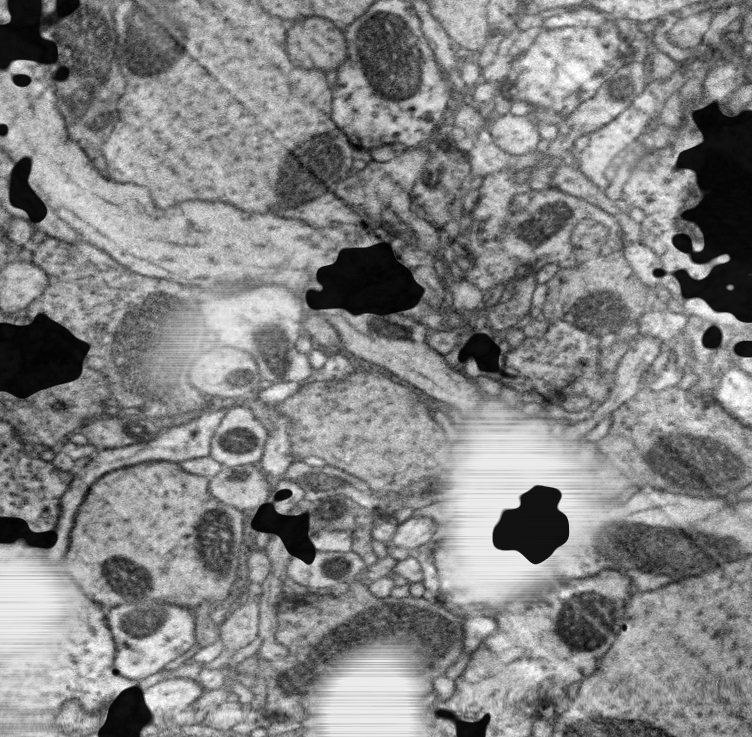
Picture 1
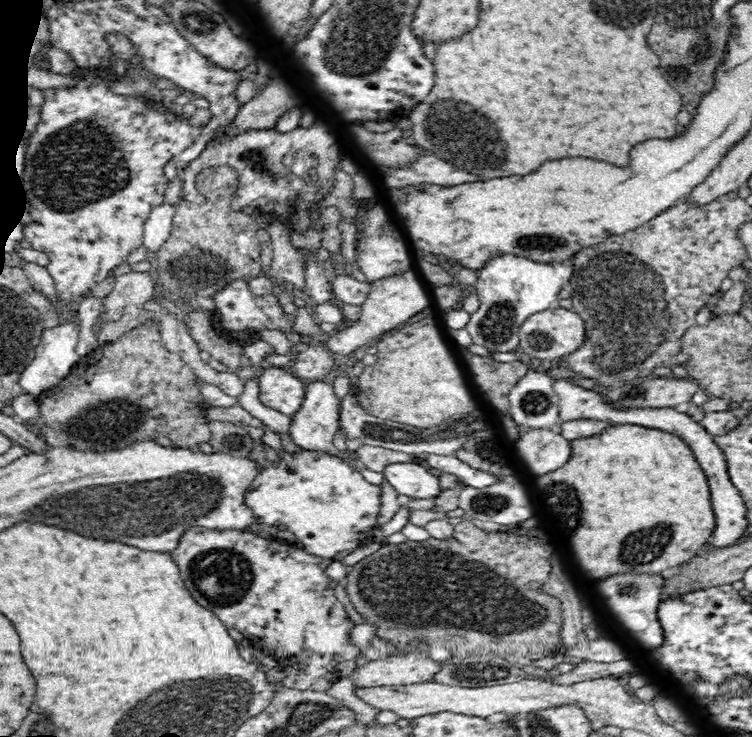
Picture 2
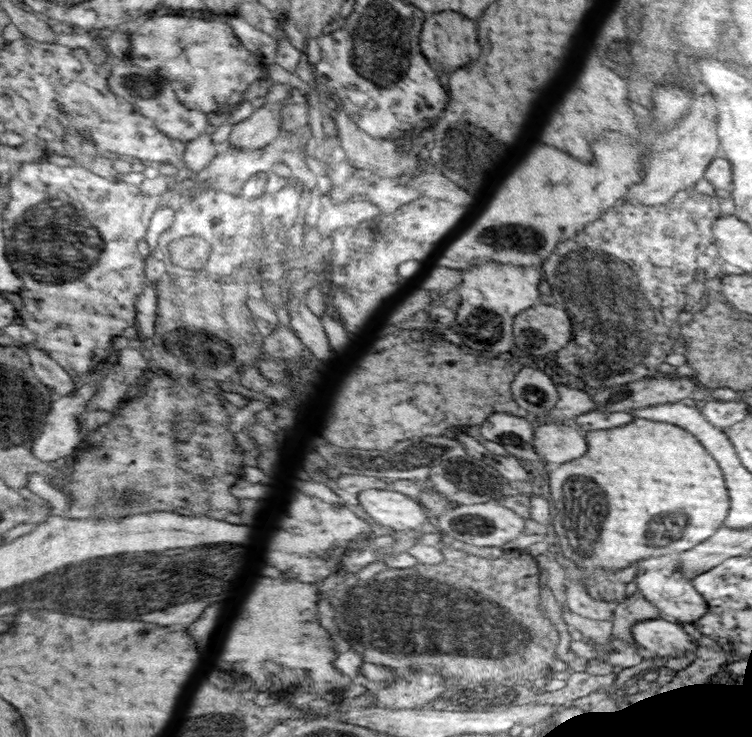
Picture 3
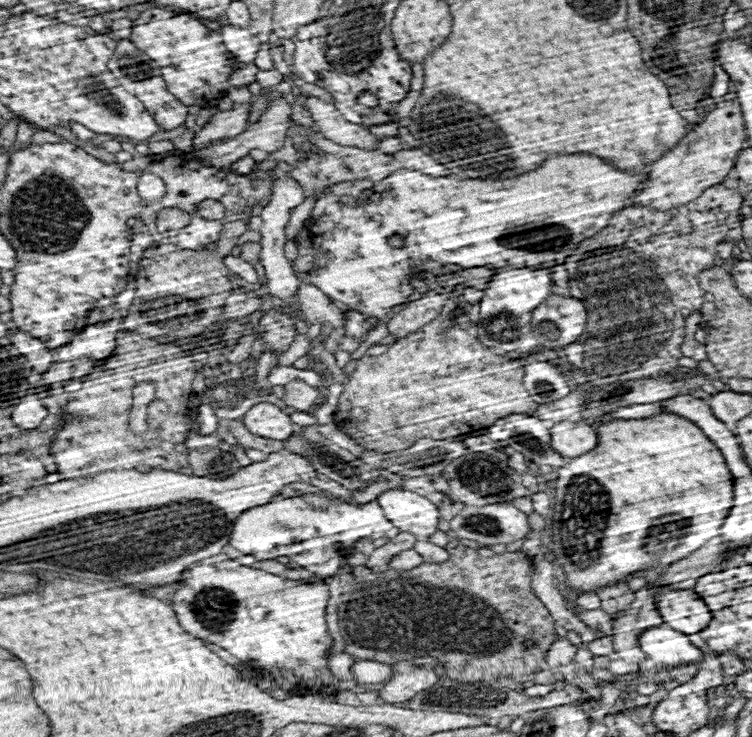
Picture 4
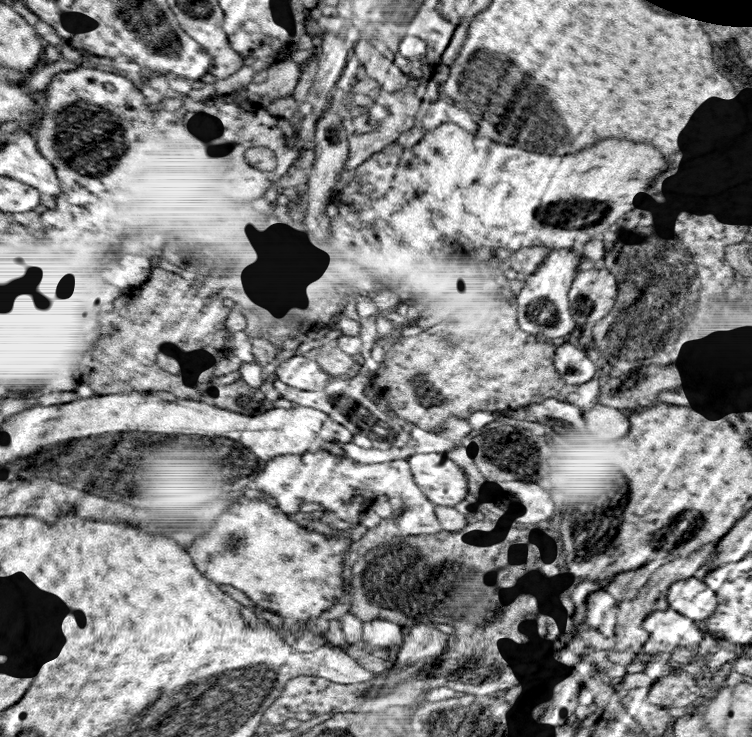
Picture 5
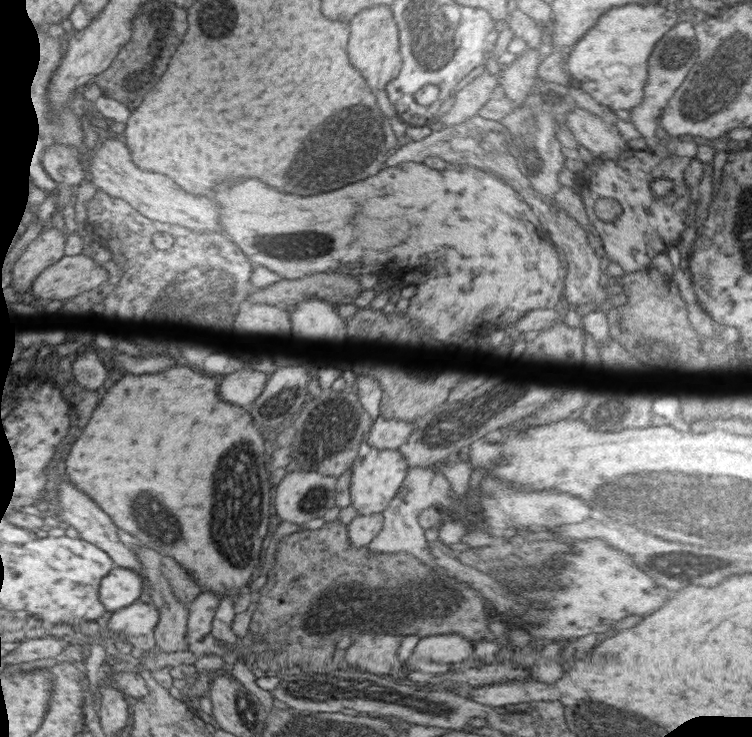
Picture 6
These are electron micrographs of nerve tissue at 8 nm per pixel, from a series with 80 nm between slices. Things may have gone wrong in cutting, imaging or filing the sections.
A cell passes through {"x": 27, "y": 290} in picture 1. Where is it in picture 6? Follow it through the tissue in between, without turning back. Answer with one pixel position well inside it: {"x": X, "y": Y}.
{"x": 50, "y": 247}

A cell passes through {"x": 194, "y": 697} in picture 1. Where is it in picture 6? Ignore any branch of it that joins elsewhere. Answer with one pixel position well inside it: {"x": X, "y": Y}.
{"x": 141, "y": 619}

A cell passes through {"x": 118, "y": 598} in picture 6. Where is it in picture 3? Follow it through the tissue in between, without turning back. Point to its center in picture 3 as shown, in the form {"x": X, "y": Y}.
{"x": 658, "y": 579}

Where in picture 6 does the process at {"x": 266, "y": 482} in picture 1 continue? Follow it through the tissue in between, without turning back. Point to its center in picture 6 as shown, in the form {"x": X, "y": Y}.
{"x": 243, "y": 387}

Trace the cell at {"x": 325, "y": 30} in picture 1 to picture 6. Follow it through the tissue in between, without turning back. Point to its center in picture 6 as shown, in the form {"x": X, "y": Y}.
{"x": 373, "y": 43}

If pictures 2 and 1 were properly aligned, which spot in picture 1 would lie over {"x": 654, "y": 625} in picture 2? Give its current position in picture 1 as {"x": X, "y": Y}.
{"x": 117, "y": 659}

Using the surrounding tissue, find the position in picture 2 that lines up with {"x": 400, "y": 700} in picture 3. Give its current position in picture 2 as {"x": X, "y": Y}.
{"x": 394, "y": 674}

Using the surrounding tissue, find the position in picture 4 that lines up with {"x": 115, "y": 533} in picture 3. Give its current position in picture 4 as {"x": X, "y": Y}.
{"x": 95, "y": 494}

